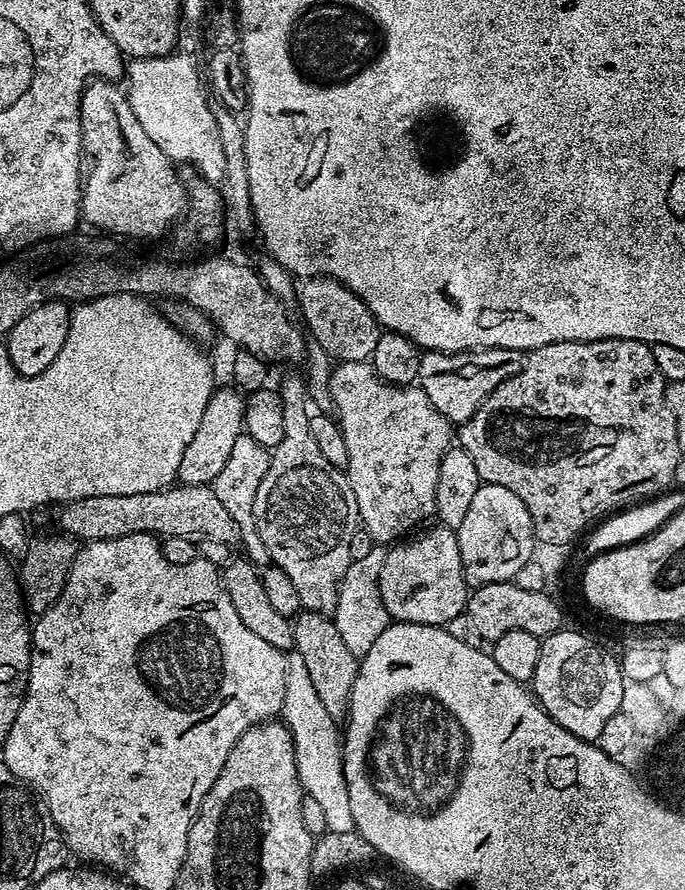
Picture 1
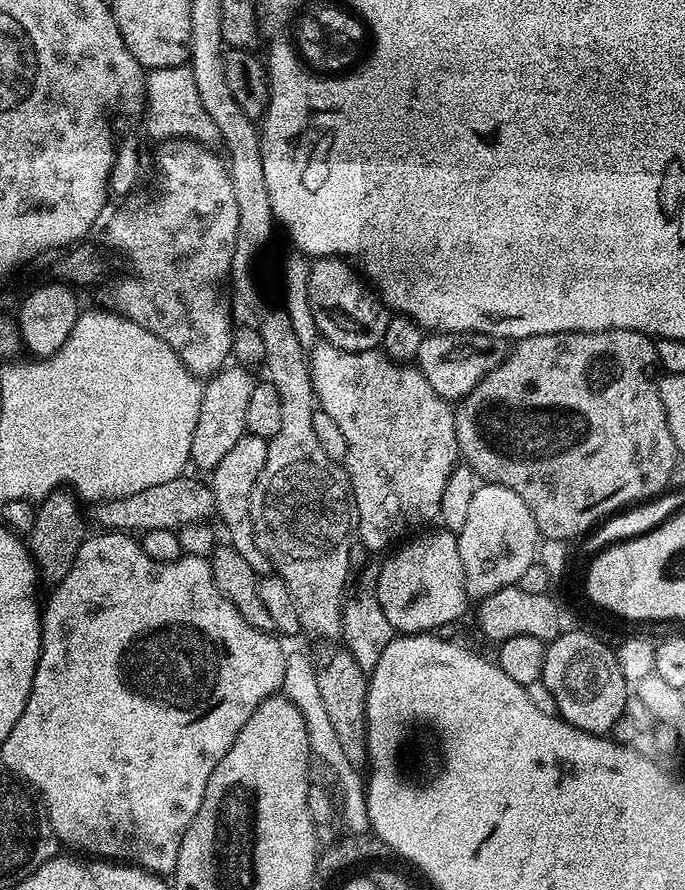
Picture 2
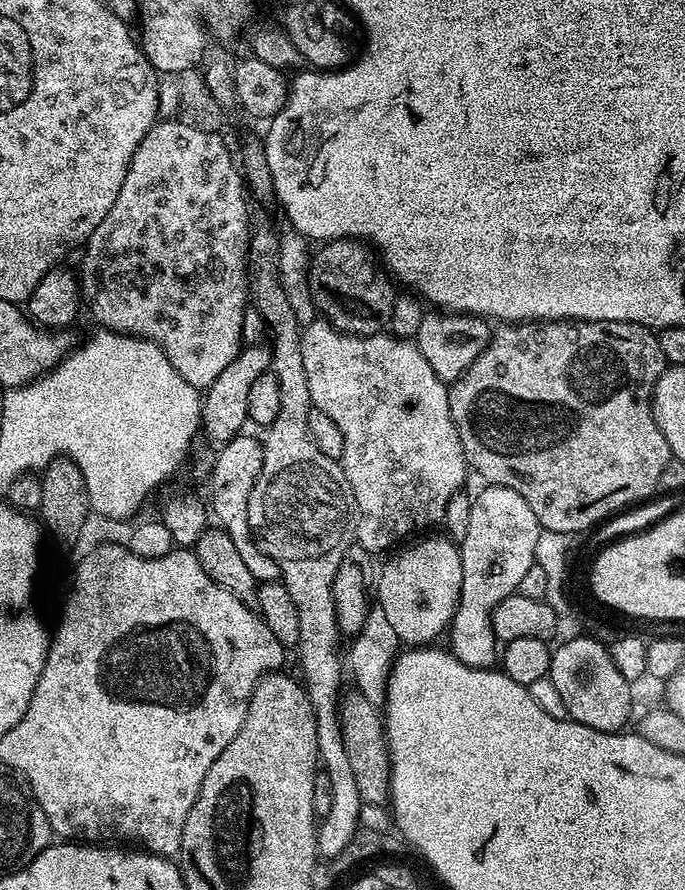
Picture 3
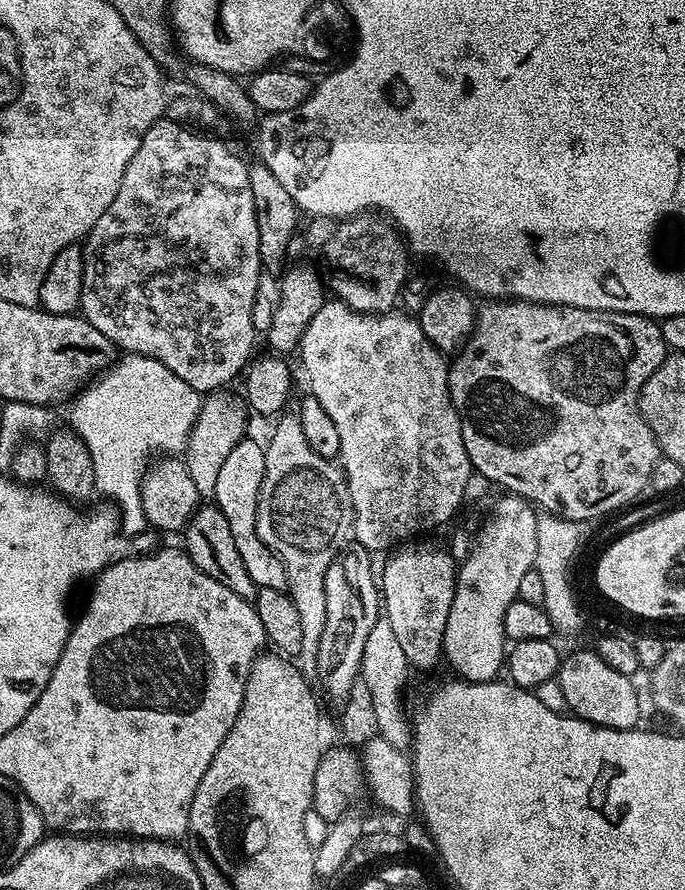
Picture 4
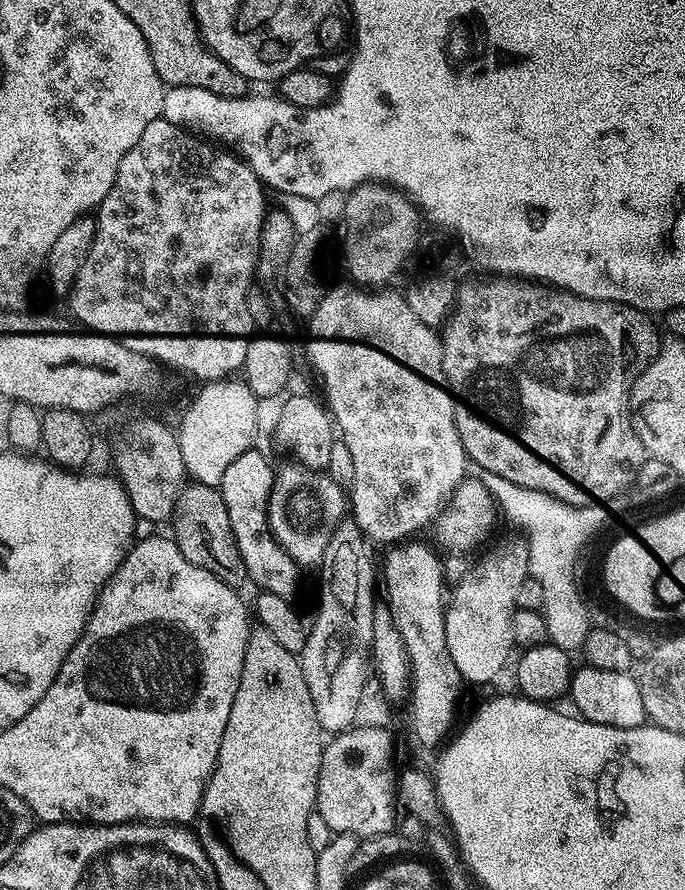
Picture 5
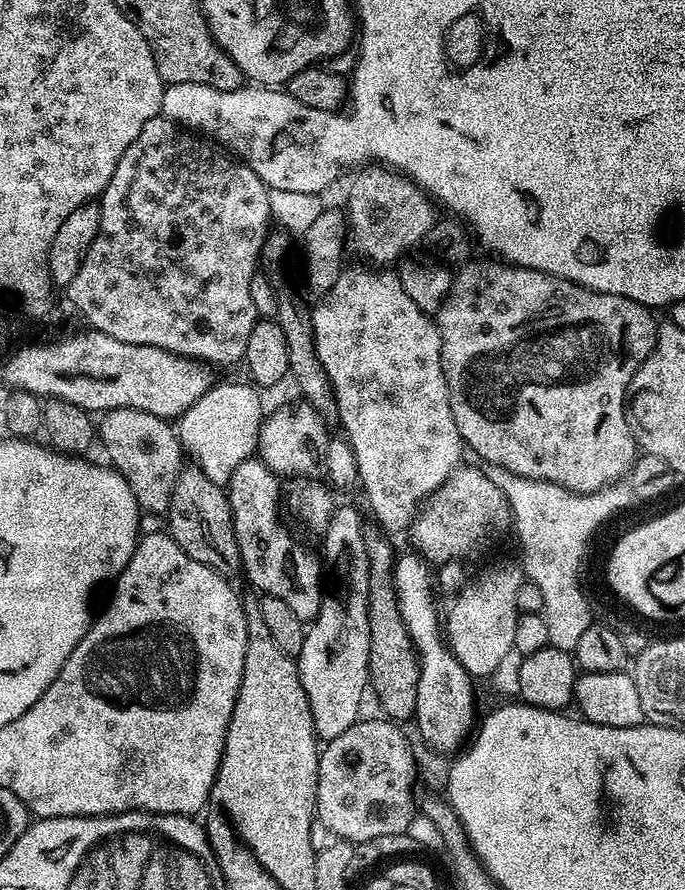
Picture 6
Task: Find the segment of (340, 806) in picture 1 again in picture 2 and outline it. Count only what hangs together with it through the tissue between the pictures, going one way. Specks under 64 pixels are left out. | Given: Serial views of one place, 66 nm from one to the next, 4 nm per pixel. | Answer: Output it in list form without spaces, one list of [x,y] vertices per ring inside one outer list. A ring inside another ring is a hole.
[[[291,652],[285,655],[286,670],[284,671],[283,695],[302,714],[306,722],[306,734],[308,746],[313,757],[316,756],[336,775],[336,784],[340,787],[340,800],[344,803],[344,820],[348,823],[347,831],[352,834],[364,834],[369,831],[368,807],[364,802],[366,784],[359,776],[357,769],[342,754],[342,746],[338,743],[338,734],[334,734],[334,725],[330,722],[330,714],[326,714],[326,702],[322,702],[322,693],[318,690],[318,678],[316,677],[317,665],[304,652]]]

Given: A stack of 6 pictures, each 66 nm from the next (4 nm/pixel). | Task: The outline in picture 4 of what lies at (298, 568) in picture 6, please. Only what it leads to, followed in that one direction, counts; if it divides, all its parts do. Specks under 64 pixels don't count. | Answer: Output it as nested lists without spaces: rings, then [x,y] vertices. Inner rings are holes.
[[[243,438],[222,463],[222,470],[219,471],[218,482],[214,485],[212,496],[216,507],[222,510],[222,514],[226,514],[226,523],[234,534],[234,546],[238,546],[238,554],[242,554],[242,562],[256,587],[285,590],[288,587],[288,579],[283,562],[262,543],[256,533],[256,503],[263,473],[264,444],[261,441]]]

